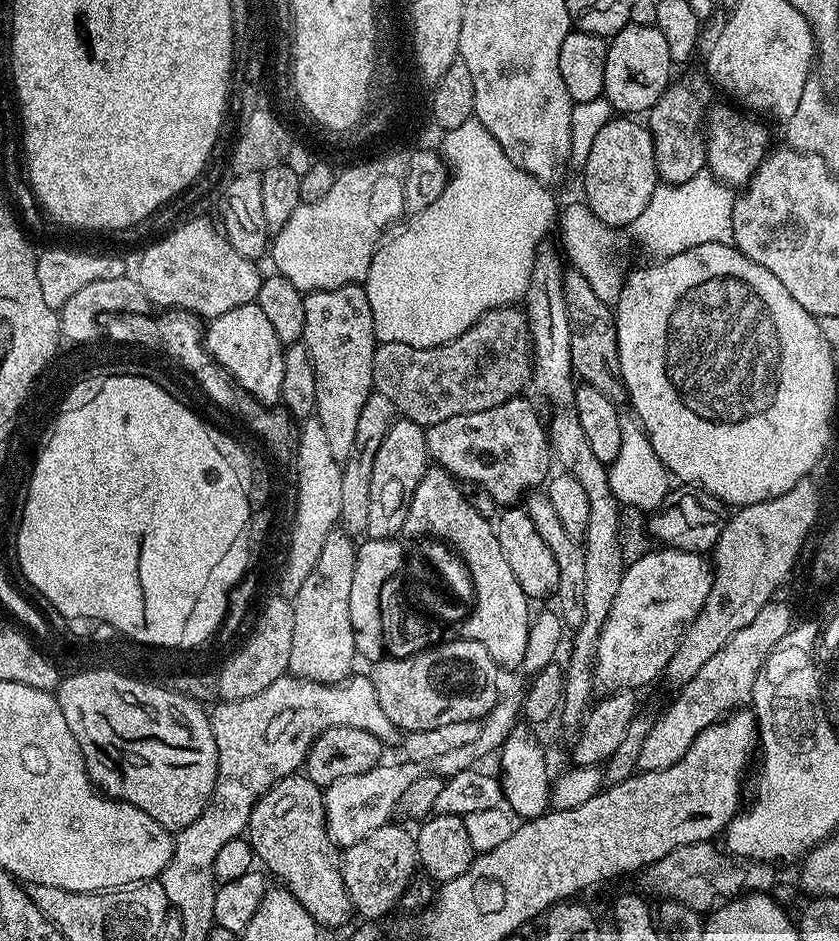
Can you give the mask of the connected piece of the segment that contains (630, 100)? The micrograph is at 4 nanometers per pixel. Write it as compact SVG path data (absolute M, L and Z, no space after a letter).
M630 22L608 40L603 99L609 100L620 111L617 113L647 114L654 102L662 98L668 85L673 83L672 71L674 65L670 58L670 49L666 46L666 38L662 38L656 25L638 26Z

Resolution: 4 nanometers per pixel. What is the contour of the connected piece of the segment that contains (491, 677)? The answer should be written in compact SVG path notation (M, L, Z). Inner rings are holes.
M445 639L410 657L381 658L371 668L374 694L378 694L386 718L404 734L434 730L434 726L446 726L446 722L483 721L502 696L501 669L490 658L490 650L473 640Z

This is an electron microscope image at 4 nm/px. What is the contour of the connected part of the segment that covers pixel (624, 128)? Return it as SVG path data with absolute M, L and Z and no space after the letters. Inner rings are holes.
M616 118L604 124L592 136L592 145L588 148L588 157L584 160L584 196L588 199L587 211L593 212L603 224L621 230L628 227L646 206L650 206L650 198L658 186L656 175L656 159L654 158L654 142L652 133L636 118Z

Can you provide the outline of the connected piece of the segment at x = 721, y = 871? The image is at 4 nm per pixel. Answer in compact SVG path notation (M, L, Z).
M712 842L678 846L643 873L648 888L669 901L684 904L697 914L707 914L729 900L749 892L768 892L776 887L778 877L771 863L745 860L729 854Z

